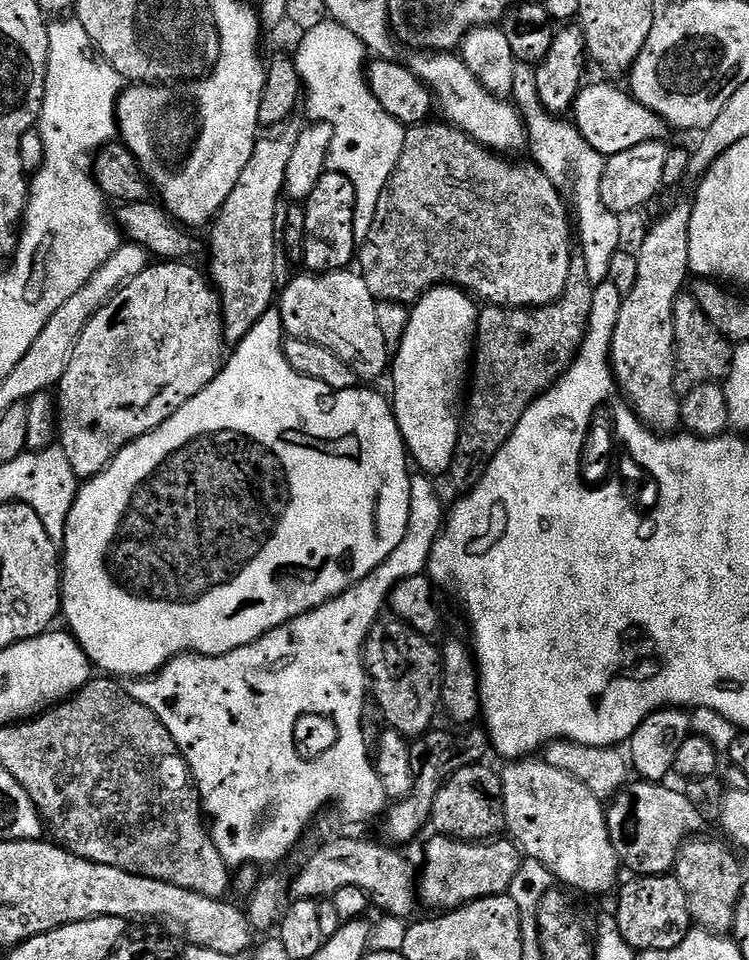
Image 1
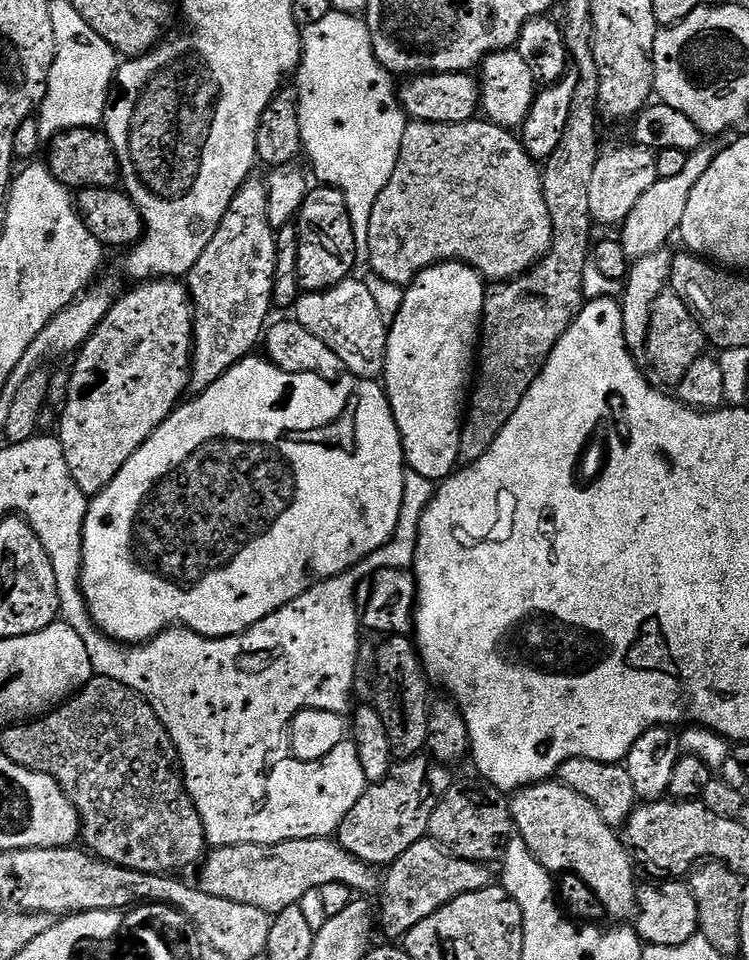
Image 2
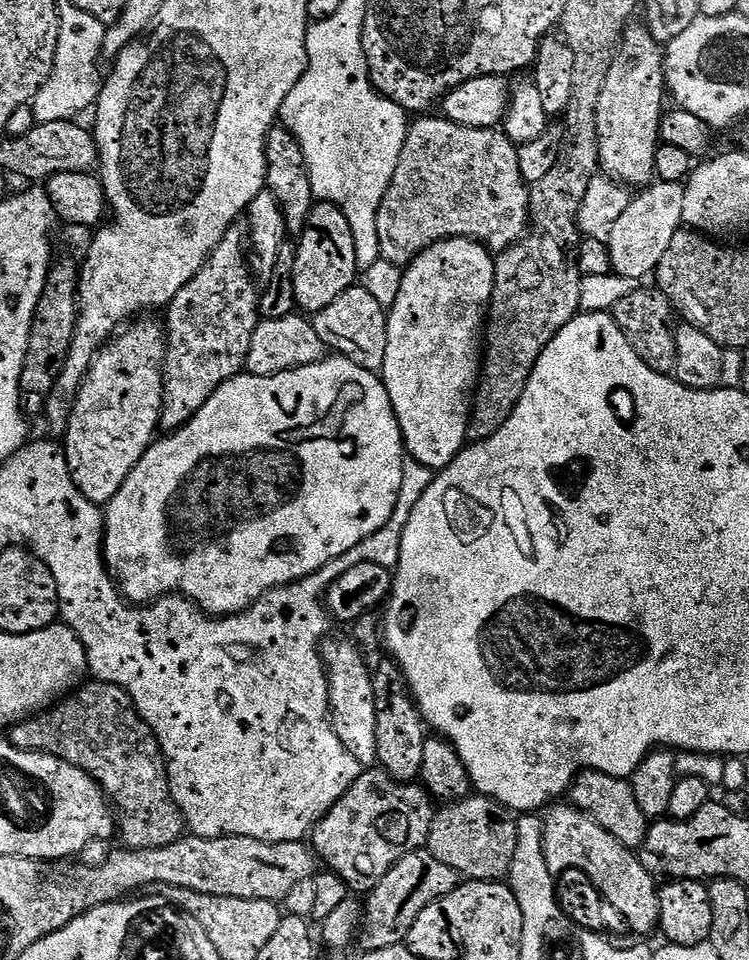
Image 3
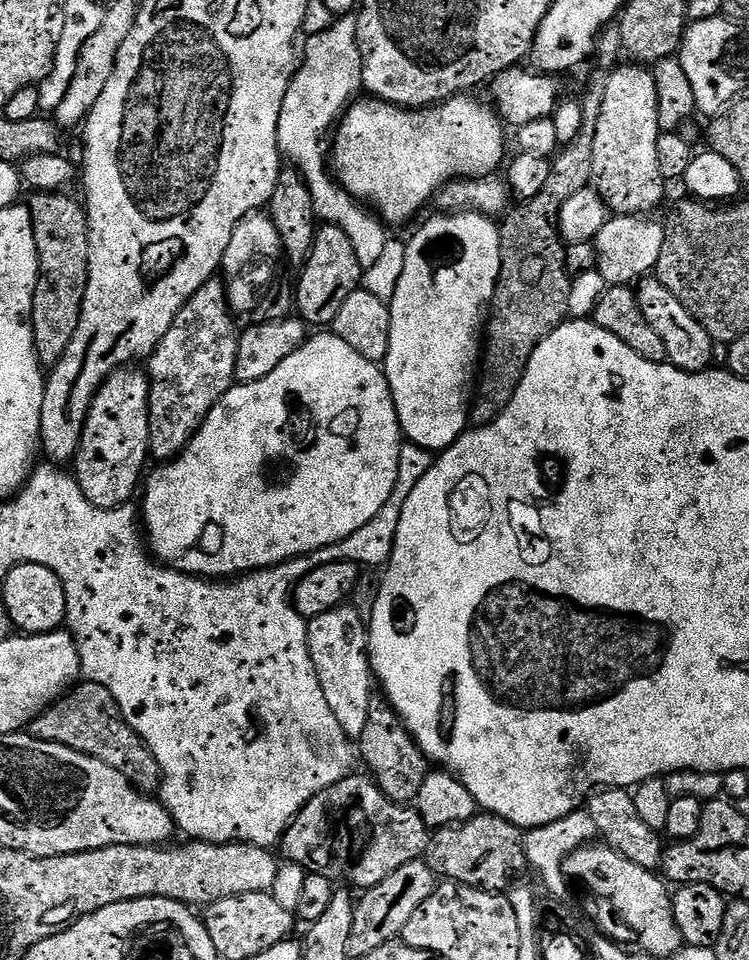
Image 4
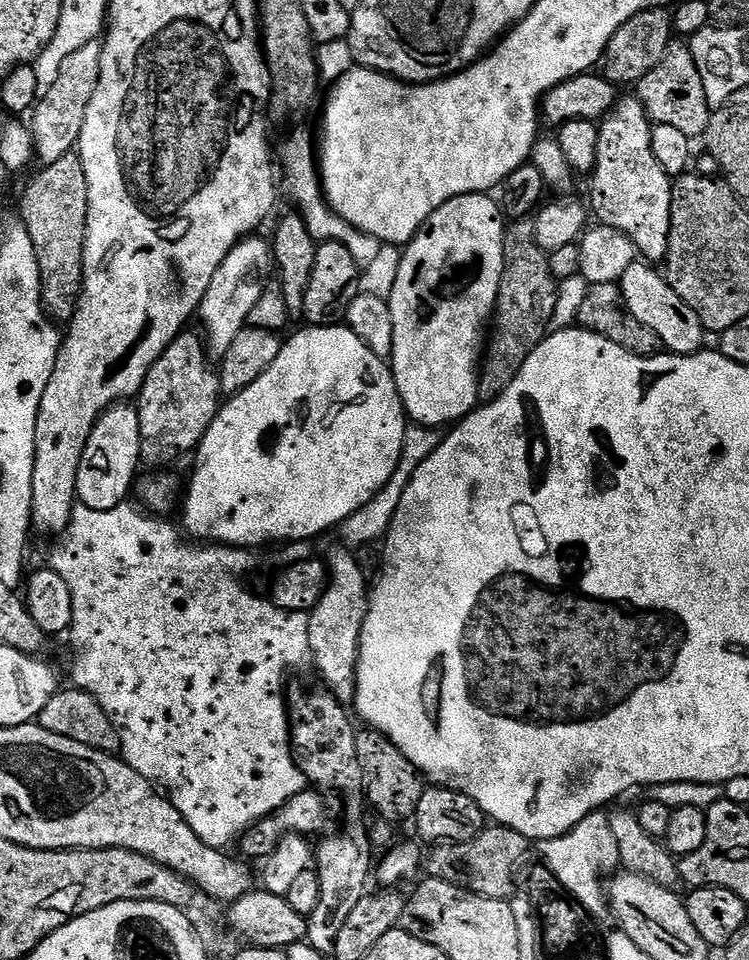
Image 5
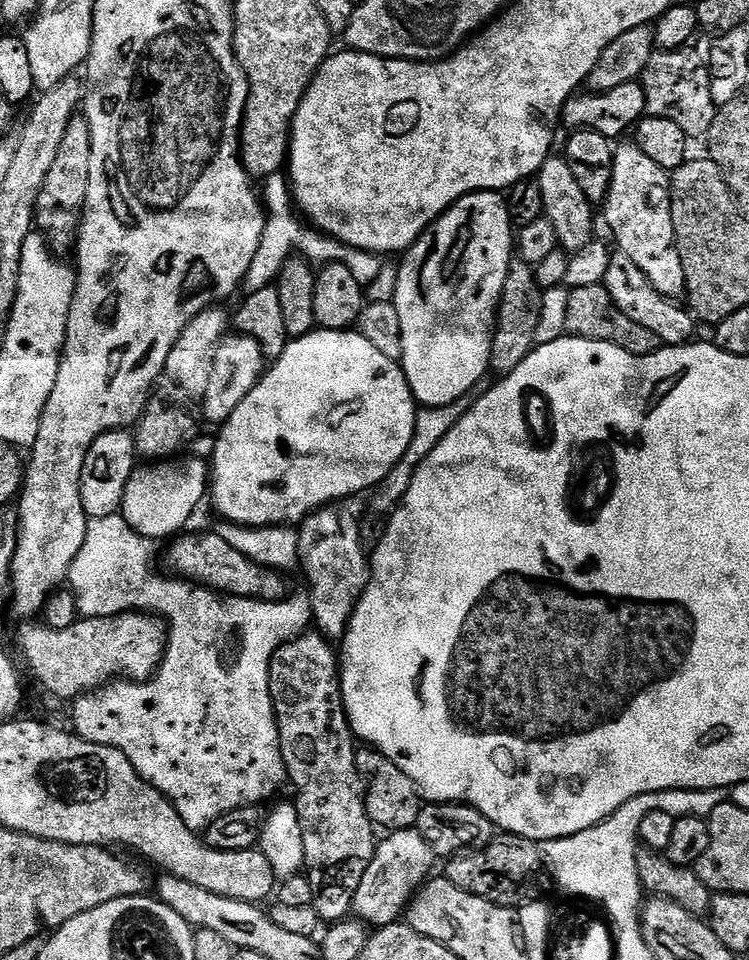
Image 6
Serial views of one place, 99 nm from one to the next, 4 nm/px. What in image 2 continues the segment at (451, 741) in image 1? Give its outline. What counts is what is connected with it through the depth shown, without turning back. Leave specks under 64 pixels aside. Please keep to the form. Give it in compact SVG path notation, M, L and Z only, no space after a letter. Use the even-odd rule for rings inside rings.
M427 754L409 756L393 763L387 778L381 784L369 784L365 788L362 798L358 798L358 802L354 802L354 810L350 810L350 814L346 814L346 818L342 818L338 842L346 851L354 854L354 858L358 858L362 862L373 866L381 866L380 864L390 866L395 860L402 858L402 854L406 854L406 850L410 850L410 846L414 846L414 842L428 836L430 818L434 818L434 810L438 806L438 802L454 783L452 772L453 769L449 765L440 764Z

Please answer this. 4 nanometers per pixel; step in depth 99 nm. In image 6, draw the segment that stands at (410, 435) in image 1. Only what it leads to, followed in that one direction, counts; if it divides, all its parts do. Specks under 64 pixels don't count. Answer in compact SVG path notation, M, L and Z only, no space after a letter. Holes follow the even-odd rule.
M471 192L468 196L463 196L459 202L453 204L447 212L432 223L423 232L411 248L403 253L398 267L398 290L394 301L398 310L398 319L402 325L402 358L398 362L406 374L406 382L410 382L410 390L414 394L417 405L425 408L441 408L447 404L453 404L456 400L465 399L469 395L468 391L483 378L489 375L492 363L492 335L496 333L498 327L498 313L500 311L500 299L502 298L502 286L506 286L506 274L508 267L514 259L514 223L509 212L508 201L500 192Z

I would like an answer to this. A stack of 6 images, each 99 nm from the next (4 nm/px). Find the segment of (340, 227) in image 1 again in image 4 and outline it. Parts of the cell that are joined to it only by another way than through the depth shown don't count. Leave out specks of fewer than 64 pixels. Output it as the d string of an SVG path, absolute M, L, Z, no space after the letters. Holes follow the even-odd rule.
M321 223L316 230L314 246L308 255L308 261L299 269L300 281L295 281L296 307L299 319L305 325L330 326L338 318L346 298L358 291L362 284L362 269L358 254L354 254L354 242L346 238L346 230L337 224Z

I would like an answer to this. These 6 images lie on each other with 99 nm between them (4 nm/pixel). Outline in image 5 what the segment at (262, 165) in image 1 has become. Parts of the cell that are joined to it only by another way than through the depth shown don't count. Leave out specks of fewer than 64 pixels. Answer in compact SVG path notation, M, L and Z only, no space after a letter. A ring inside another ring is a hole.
M185 330L170 342L170 346L150 366L150 374L146 374L146 382L142 386L138 397L138 411L140 413L140 462L141 465L156 468L152 470L168 470L175 460L180 460L184 455L195 453L200 447L206 430L214 422L216 413L222 407L222 393L220 391L220 377L217 369L212 368L210 357L206 351L206 344L199 335L195 336L191 330Z

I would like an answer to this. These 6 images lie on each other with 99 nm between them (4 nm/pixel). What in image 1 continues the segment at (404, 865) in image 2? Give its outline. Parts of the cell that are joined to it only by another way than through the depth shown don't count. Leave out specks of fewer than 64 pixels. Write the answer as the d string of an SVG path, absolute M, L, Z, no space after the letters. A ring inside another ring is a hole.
M433 835L433 840L424 848L424 869L418 872L418 896L424 900L432 910L451 910L461 908L482 898L502 896L514 882L514 874L518 874L522 863L522 853L515 843L508 838L493 838L487 842L469 842L454 840L450 836Z

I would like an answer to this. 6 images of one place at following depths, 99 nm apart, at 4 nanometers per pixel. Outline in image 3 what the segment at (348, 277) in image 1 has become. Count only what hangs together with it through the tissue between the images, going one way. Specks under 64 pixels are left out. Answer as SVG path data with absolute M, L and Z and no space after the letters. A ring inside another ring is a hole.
M353 286L337 298L326 310L311 317L318 338L322 338L325 349L345 356L366 370L379 373L386 358L386 338L388 337L388 312L365 290L363 286Z

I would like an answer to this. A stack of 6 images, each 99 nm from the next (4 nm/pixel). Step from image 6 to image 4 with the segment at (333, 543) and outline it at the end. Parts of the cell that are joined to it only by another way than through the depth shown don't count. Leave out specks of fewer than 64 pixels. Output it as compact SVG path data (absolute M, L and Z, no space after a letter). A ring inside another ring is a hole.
M348 602L318 614L318 618L308 621L308 649L322 694L326 694L330 714L338 718L338 726L342 726L346 735L359 738L366 726L374 695L374 673L372 659L368 656L368 624L365 616Z

